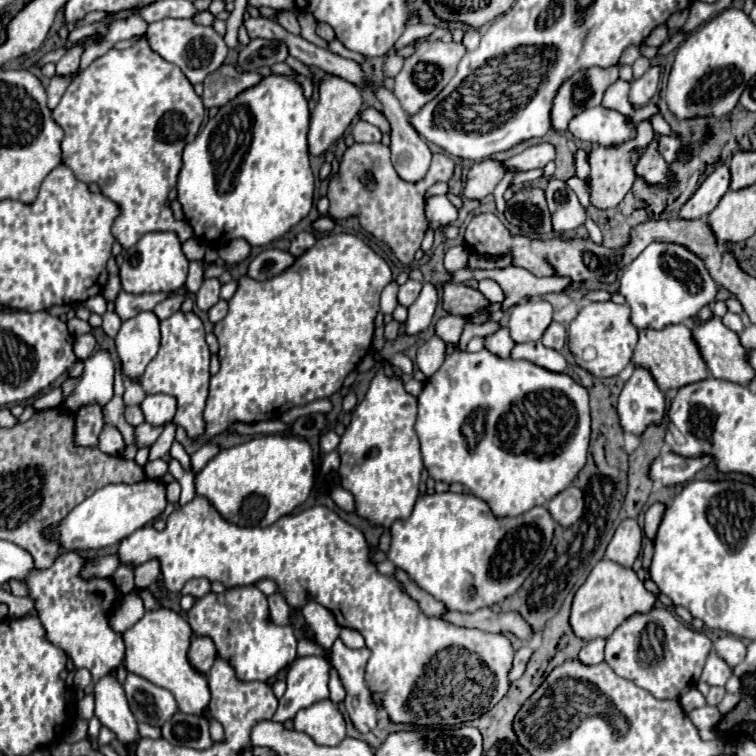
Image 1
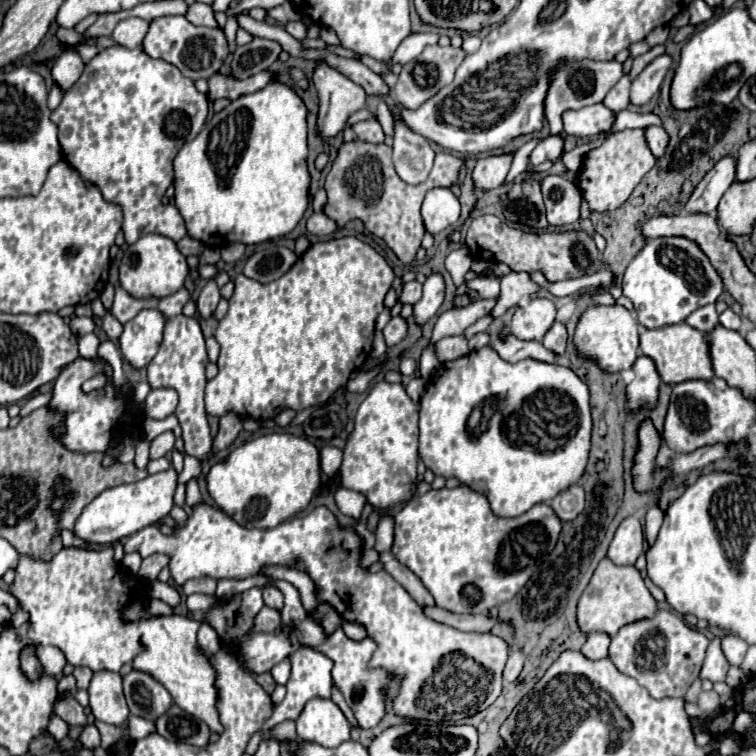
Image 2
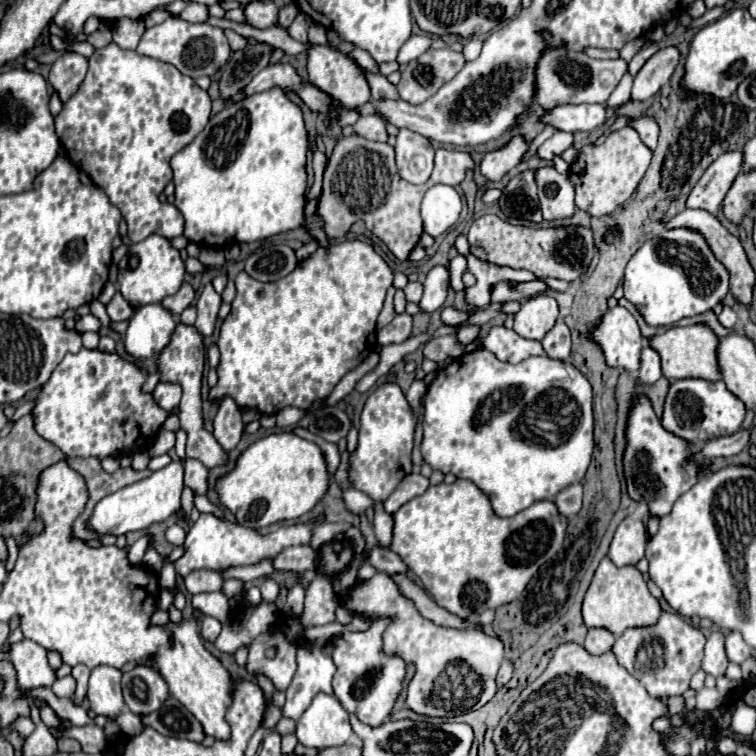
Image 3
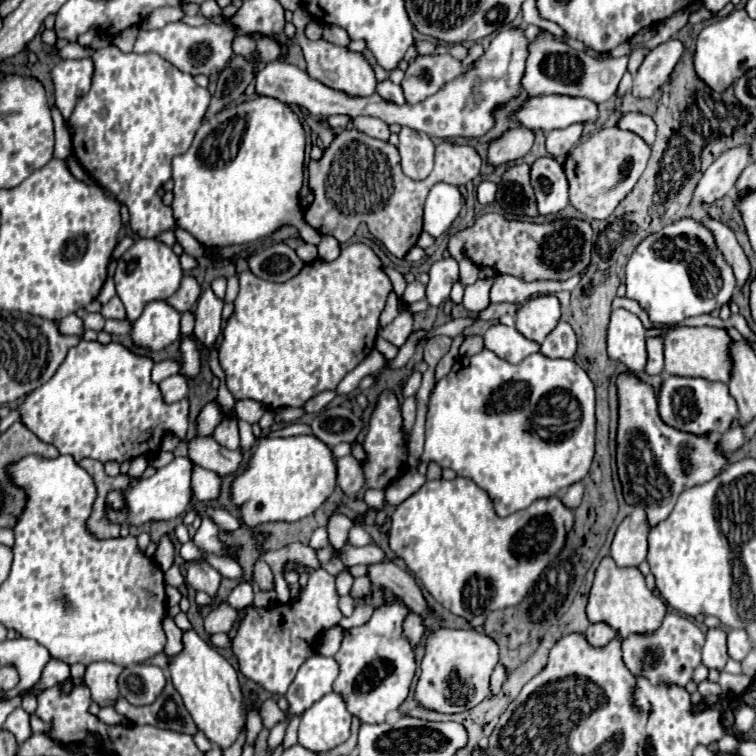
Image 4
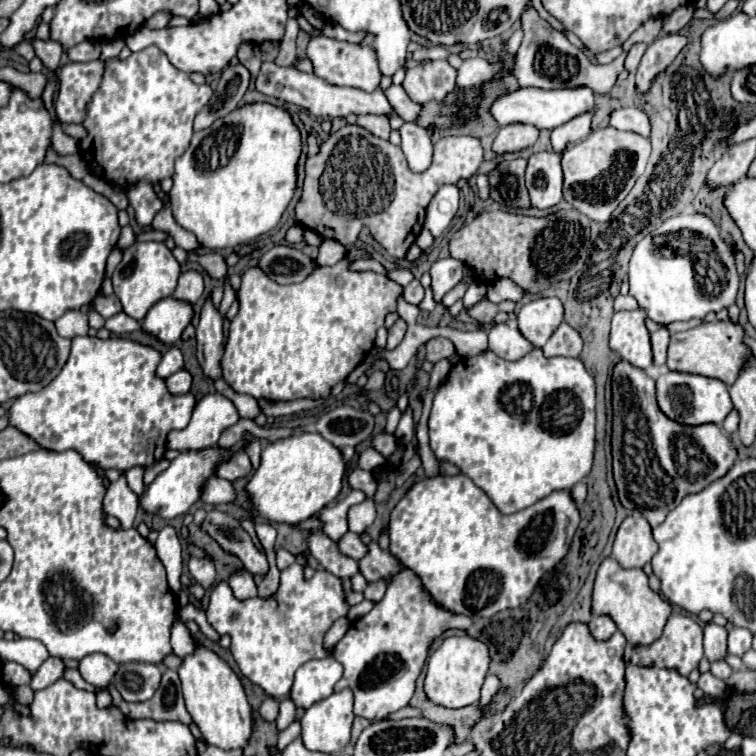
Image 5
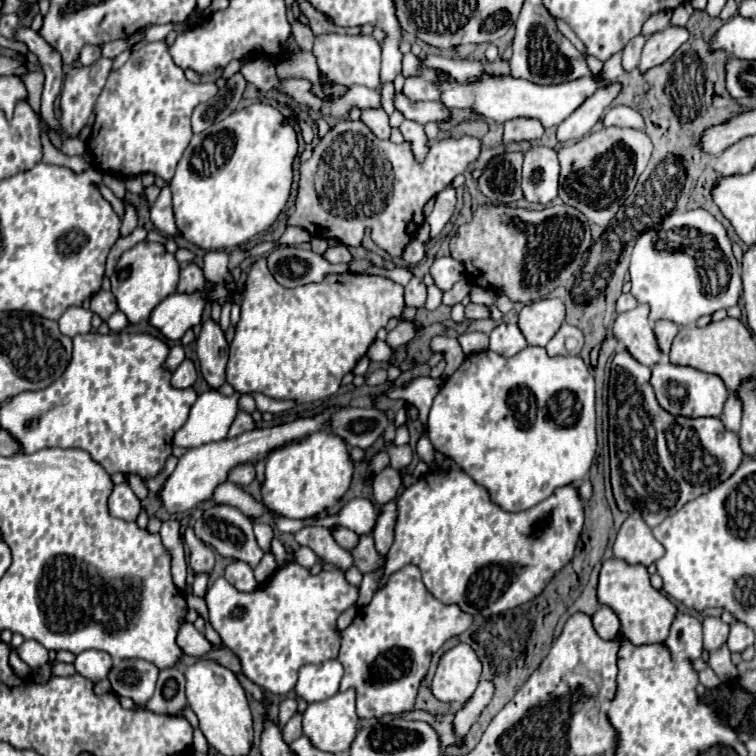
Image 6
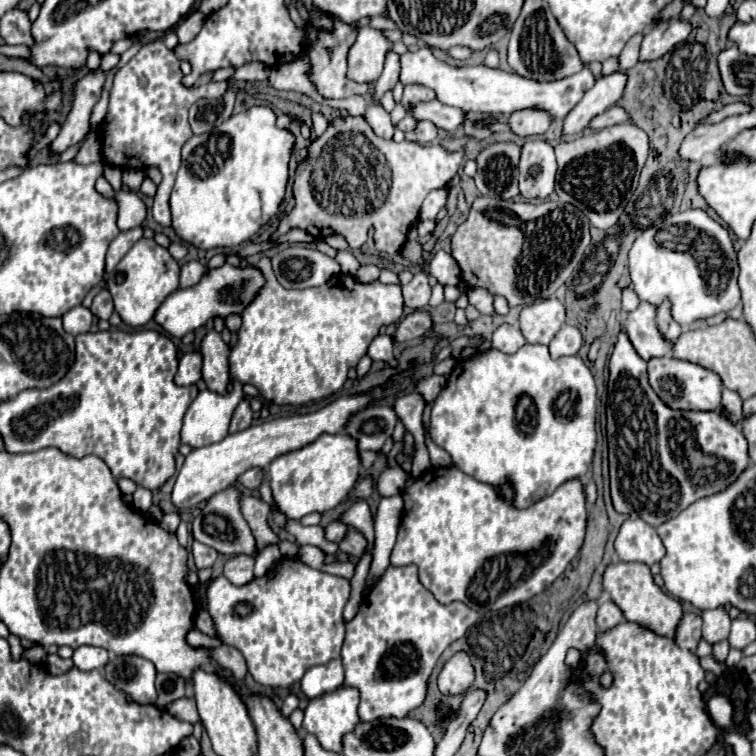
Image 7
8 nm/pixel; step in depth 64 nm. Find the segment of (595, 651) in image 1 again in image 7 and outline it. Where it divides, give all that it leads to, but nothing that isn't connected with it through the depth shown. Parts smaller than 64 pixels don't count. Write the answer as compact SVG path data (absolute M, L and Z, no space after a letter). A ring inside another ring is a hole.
M602 600L600 608L598 608L598 616L596 616L596 624L600 630L608 630L616 624L624 622L624 614L622 610L612 602L612 600Z

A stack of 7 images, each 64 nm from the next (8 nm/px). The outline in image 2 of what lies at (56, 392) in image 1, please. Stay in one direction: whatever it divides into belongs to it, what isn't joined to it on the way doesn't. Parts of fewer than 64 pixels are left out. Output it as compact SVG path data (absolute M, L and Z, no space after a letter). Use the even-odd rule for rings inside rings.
M36 394L28 398L28 402L20 408L20 416L28 416L28 412L34 412L36 408L42 408L48 404L48 394Z

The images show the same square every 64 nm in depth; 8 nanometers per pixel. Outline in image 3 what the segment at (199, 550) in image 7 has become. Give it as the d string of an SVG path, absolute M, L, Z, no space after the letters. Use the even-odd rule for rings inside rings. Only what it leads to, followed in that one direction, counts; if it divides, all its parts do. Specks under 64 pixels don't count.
M194 570L184 578L184 584L190 594L200 594L200 592L218 592L224 580L216 570Z

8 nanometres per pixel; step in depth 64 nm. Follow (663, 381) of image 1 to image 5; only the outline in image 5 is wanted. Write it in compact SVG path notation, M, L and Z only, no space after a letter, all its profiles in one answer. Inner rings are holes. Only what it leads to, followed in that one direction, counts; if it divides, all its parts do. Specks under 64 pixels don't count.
M708 322L686 332L676 332L670 338L668 346L668 362L670 370L702 374L710 378L722 380L726 386L732 386L740 376L740 370L746 366L746 360L752 356L752 350L744 342L744 328L738 322Z

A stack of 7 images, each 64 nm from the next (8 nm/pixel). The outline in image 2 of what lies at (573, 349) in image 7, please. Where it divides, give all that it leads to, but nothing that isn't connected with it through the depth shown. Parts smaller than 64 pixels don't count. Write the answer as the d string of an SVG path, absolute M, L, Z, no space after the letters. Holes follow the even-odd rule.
M554 322L552 328L546 332L542 344L552 350L556 356L564 356L566 352L566 344L568 344L568 332L566 326L562 322Z

